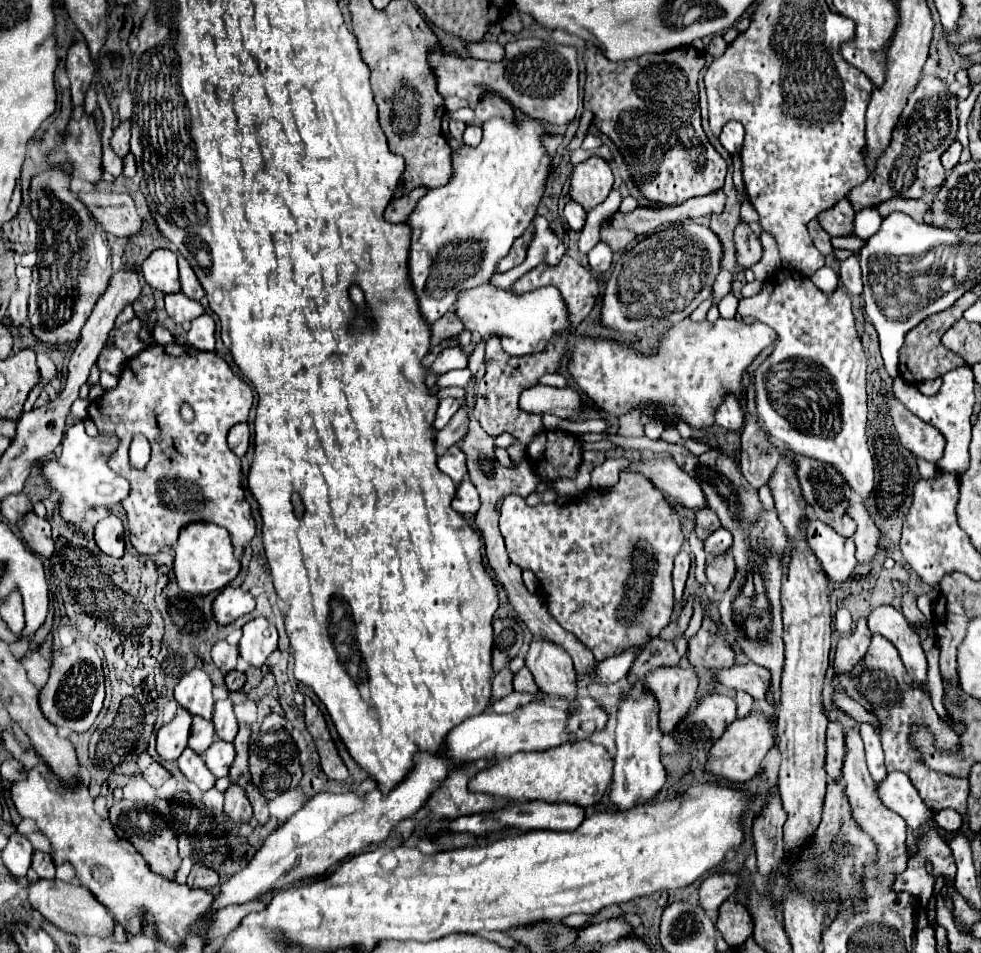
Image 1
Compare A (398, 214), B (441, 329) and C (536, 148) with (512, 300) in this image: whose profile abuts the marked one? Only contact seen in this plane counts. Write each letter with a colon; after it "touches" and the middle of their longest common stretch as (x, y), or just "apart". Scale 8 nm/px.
A: apart
B: touches (458, 319)
C: touches (458, 295)

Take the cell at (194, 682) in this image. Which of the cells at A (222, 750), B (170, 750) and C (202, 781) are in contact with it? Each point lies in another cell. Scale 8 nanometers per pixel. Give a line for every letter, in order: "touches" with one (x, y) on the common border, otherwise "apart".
A: apart
B: touches (187, 710)
C: apart

